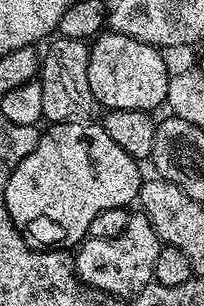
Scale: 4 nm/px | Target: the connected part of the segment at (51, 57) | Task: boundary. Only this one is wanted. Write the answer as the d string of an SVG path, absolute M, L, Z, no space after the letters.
M56 36L50 42L47 53L42 54L41 68L38 75L41 87L41 107L43 121L58 123L61 121L90 122L97 110L97 102L93 91L89 91L89 55L88 42Z

